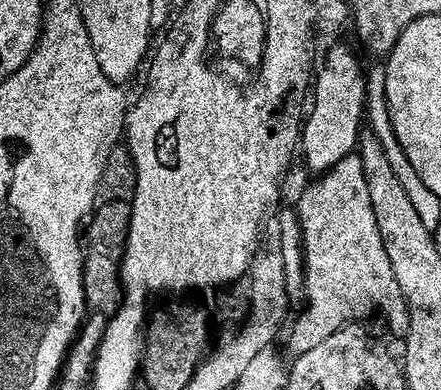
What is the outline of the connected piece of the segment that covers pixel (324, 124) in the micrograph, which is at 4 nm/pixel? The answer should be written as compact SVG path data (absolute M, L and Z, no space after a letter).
M334 50L317 95L318 105L302 127L300 150L303 155L306 153L306 162L312 169L325 172L357 151L364 119L368 114L368 74L363 59L354 62L349 51Z

